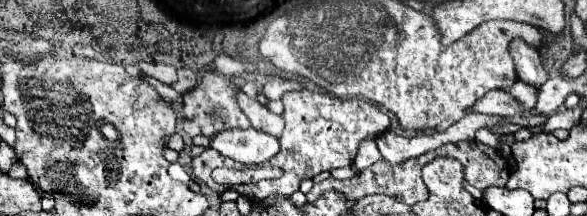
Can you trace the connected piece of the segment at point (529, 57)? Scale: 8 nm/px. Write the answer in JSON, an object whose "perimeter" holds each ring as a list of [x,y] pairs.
{"perimeter":[[[514,40],[510,44],[510,54],[514,58],[516,64],[516,74],[522,82],[540,88],[544,84],[544,80],[548,78],[546,70],[542,68],[540,62],[540,54],[536,48],[528,46],[524,40]]]}

